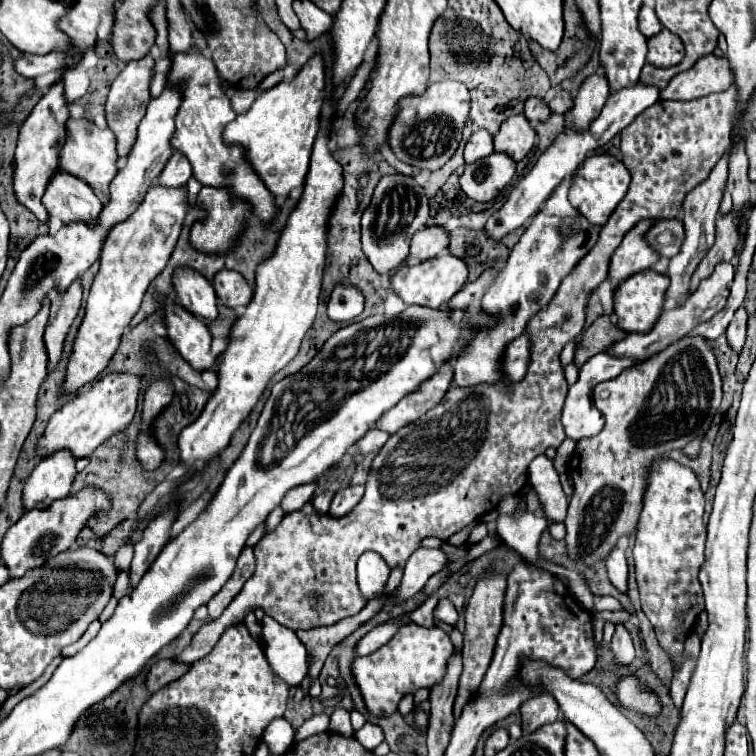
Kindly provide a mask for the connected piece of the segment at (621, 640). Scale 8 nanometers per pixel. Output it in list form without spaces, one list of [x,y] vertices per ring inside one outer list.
[[[616,623],[616,631],[614,631],[610,647],[612,647],[618,663],[624,663],[624,665],[632,663],[632,659],[634,659],[634,645],[632,645],[632,637],[630,637],[628,629],[622,623]]]

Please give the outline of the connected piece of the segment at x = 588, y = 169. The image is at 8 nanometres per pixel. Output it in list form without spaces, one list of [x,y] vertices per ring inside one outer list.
[[[594,155],[588,157],[574,175],[572,187],[570,187],[570,203],[576,207],[592,225],[604,225],[610,217],[610,213],[616,209],[618,201],[626,195],[630,185],[630,173],[624,167],[622,161],[618,161],[612,155]]]

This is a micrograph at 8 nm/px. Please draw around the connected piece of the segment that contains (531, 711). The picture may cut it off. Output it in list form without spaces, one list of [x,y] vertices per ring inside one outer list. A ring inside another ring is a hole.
[[[540,693],[540,695],[530,697],[520,707],[520,715],[522,715],[522,731],[530,733],[548,723],[554,723],[560,715],[560,709],[556,701],[552,701],[550,693]]]

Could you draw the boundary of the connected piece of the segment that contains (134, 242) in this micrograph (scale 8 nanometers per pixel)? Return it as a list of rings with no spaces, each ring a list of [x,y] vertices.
[[[154,183],[144,195],[144,201],[136,207],[136,213],[132,213],[128,221],[122,221],[110,229],[100,255],[100,271],[88,295],[86,315],[68,361],[68,373],[62,387],[66,393],[76,393],[84,385],[92,383],[116,353],[120,337],[130,325],[130,319],[136,315],[148,285],[166,267],[188,209],[190,203],[186,185],[170,189]]]

